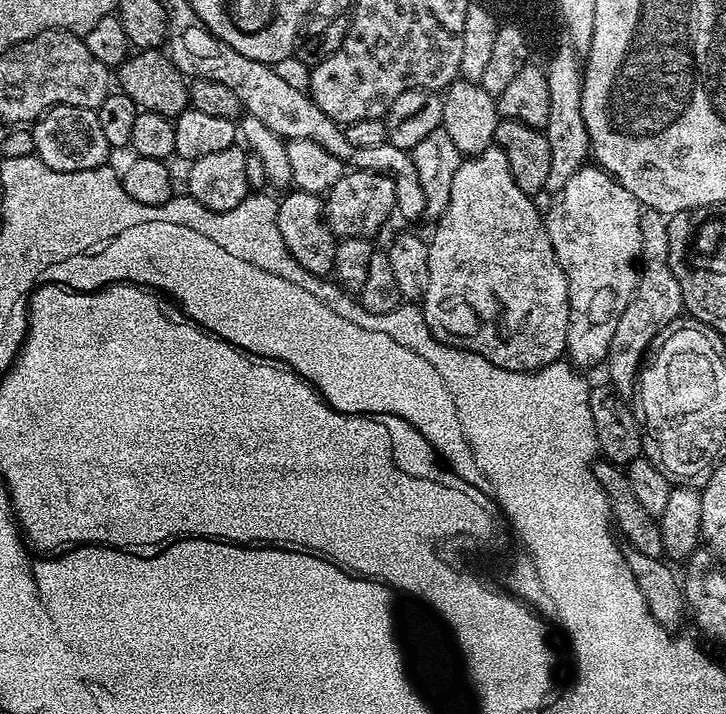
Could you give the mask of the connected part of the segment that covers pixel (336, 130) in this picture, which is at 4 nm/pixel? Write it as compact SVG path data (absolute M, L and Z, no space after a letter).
M203 25L189 27L177 42L177 48L171 49L170 55L178 72L190 78L209 78L225 83L237 93L243 105L258 108L256 115L278 137L284 140L298 137L319 139L324 149L330 150L345 164L362 155L360 148L348 142L345 131L322 114L321 108L301 87L290 86L287 77L280 75L273 67L238 54L230 44L215 37Z

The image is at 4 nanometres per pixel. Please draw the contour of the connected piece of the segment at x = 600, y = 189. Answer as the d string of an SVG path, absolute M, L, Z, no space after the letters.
M599 166L578 169L566 182L566 186L559 189L557 196L560 197L557 198L556 205L546 212L546 223L556 257L568 279L566 352L581 369L589 370L595 364L603 365L607 361L614 330L618 330L618 318L622 318L636 290L638 261L643 249L642 231L639 229L642 205L634 198L634 194L630 194L630 190L626 190L626 186L619 184L609 172Z

